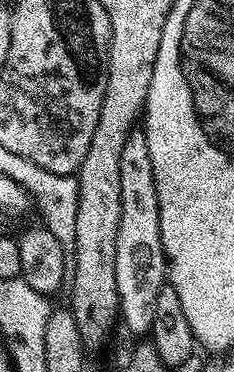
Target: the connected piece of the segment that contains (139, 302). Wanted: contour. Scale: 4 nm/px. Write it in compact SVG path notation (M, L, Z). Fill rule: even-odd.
M135 128L124 140L124 149L120 152L120 224L118 225L118 235L116 236L116 288L118 289L118 308L120 311L120 322L127 326L134 336L149 335L152 328L152 316L156 312L156 296L160 296L160 288L168 282L168 263L166 253L162 247L162 237L160 236L160 204L156 196L156 176L152 176L152 156L148 156L148 140L141 129Z

